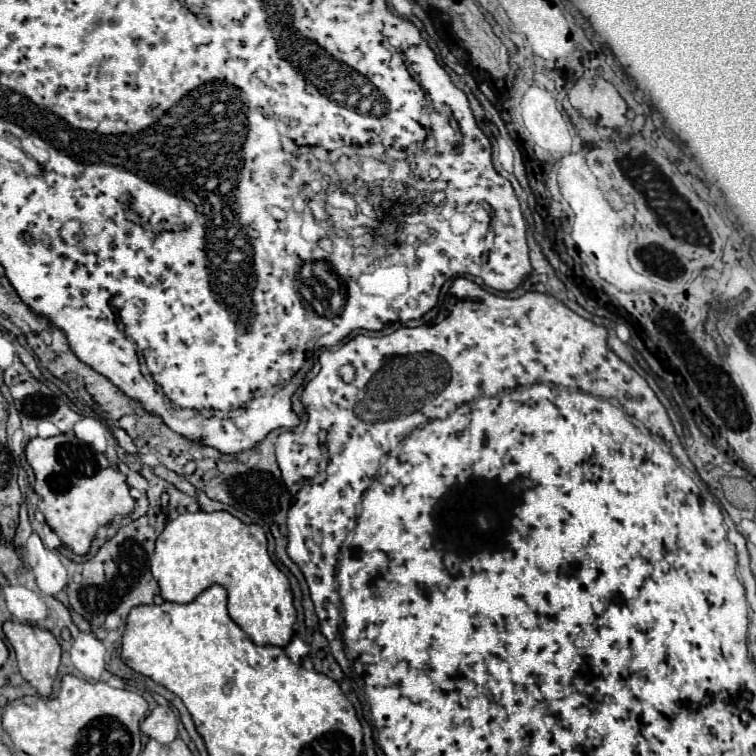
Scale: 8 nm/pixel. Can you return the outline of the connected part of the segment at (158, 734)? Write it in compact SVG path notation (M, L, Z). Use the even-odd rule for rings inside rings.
M157 706L141 722L141 732L161 744L169 744L177 738L177 716L171 706Z

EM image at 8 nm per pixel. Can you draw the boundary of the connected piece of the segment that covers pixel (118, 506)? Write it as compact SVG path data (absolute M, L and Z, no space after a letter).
M59 434L45 440L33 438L29 440L25 454L35 472L33 490L39 496L37 508L43 512L47 524L57 532L63 546L75 554L83 556L89 552L99 526L113 522L115 516L127 516L135 508L125 474L113 468L101 452L71 434Z

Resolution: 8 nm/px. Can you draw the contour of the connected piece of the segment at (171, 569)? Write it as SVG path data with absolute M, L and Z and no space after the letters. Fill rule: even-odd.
M185 512L175 520L167 522L165 530L159 534L155 542L155 552L149 559L149 567L153 578L159 582L161 596L167 602L191 602L197 594L213 584L221 584L229 592L229 614L237 622L237 626L249 634L255 644L273 644L285 646L294 635L293 624L297 612L293 608L293 596L289 588L287 576L273 564L267 552L267 538L261 526L243 524L239 518L229 512Z

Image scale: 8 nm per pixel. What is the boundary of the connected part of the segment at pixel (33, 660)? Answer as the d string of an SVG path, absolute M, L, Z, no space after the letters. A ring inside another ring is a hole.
M7 620L3 624L3 632L7 636L7 640L11 642L11 646L15 648L17 654L17 664L19 664L19 672L21 676L41 694L41 696L49 696L53 690L53 680L57 676L57 668L59 668L59 660L61 660L61 646L57 642L57 638L49 632L43 630L39 626L33 624L21 624L15 620Z

